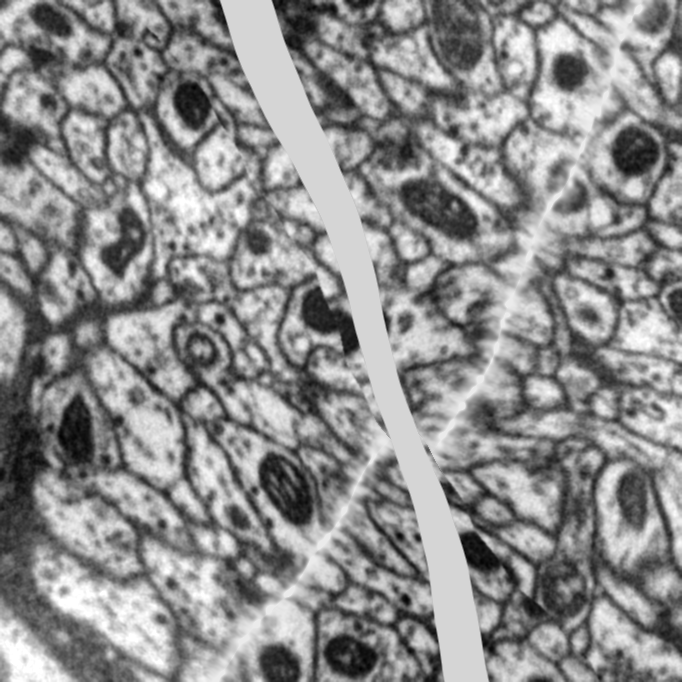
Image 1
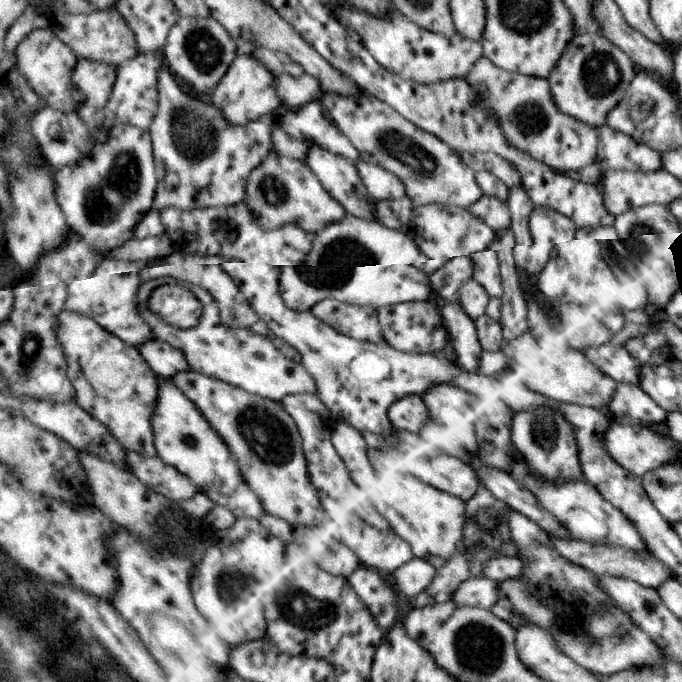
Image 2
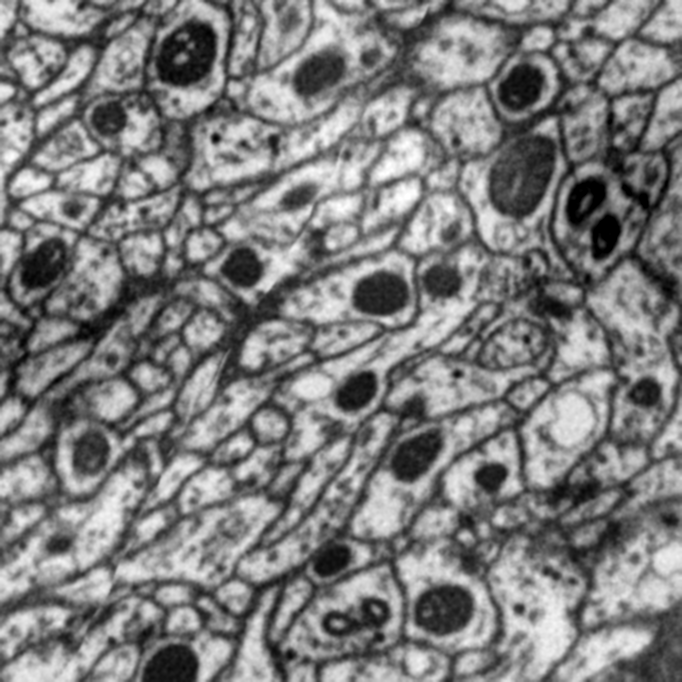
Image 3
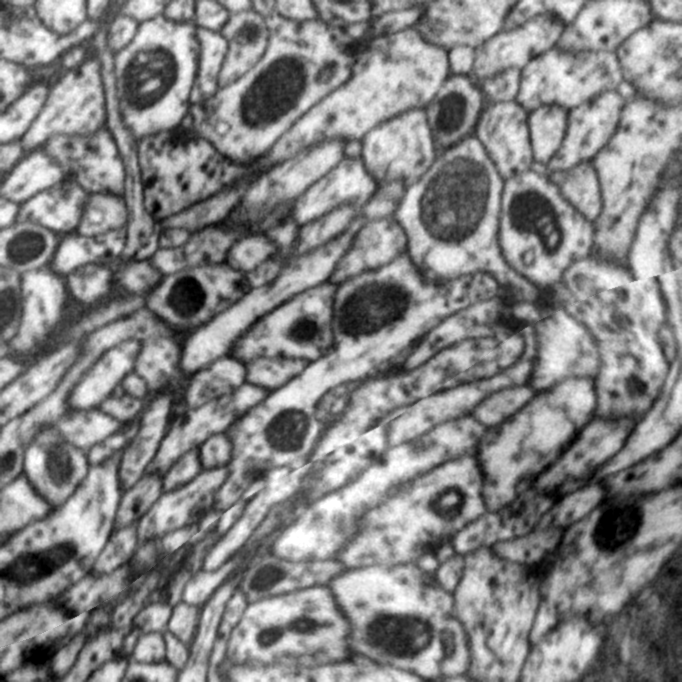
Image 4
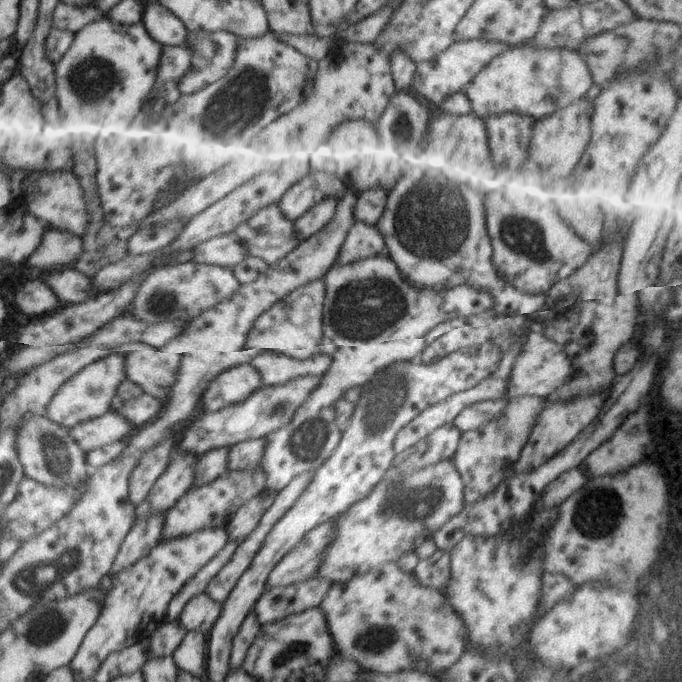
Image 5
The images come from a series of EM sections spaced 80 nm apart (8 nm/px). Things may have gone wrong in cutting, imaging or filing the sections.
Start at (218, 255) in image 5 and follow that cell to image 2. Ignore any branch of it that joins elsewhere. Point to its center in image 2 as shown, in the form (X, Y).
(381, 185)

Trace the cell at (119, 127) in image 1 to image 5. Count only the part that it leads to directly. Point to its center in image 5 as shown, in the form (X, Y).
(459, 150)

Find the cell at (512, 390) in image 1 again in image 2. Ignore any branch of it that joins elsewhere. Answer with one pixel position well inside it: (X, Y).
(460, 328)

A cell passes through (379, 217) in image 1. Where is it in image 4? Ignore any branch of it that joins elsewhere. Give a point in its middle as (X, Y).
(348, 182)

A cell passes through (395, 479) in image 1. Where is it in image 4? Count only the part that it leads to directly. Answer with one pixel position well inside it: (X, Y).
(216, 453)

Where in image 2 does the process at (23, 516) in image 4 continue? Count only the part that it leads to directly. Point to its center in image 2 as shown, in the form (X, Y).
(639, 450)

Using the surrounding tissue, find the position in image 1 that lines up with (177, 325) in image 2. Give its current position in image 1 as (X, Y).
(204, 370)

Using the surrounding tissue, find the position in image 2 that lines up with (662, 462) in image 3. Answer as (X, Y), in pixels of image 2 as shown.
(17, 407)

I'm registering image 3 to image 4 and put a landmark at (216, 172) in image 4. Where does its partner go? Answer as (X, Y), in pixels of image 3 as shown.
(267, 144)

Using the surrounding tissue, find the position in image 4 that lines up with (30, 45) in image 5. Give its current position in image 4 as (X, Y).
(98, 36)

